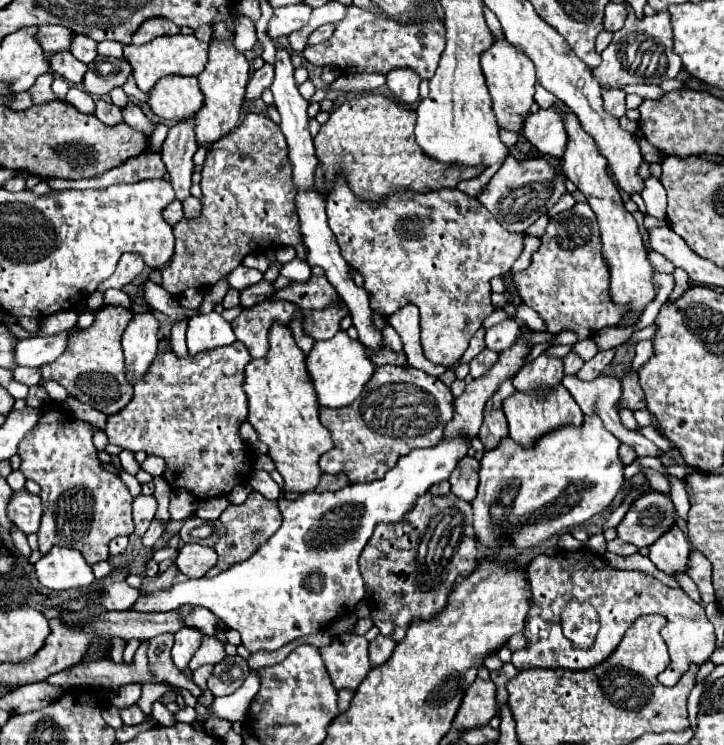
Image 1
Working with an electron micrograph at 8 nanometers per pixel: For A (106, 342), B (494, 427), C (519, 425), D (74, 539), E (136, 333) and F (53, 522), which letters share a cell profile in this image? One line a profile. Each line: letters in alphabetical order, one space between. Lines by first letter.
A
B
C
D F
E

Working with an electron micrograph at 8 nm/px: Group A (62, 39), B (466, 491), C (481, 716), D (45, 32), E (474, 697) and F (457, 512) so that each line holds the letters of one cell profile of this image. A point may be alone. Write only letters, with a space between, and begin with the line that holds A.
A D
B
C E
F

